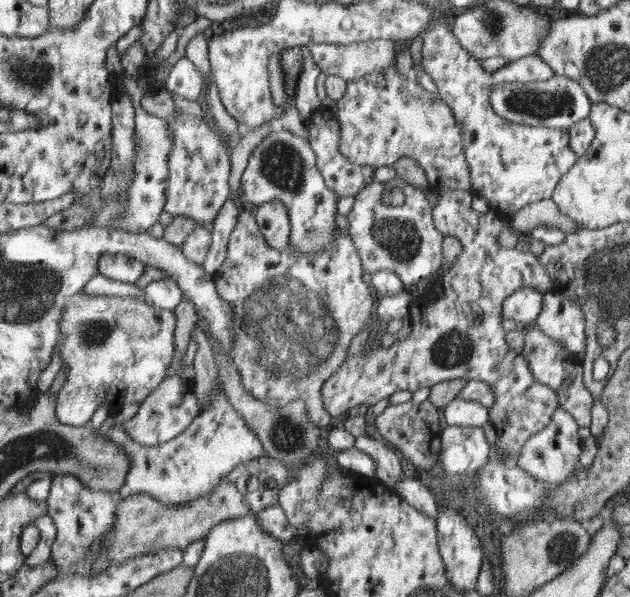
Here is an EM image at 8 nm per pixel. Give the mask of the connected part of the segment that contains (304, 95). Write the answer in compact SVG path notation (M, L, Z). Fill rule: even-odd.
M308 45L300 46L300 51L302 51L302 74L298 81L296 108L302 119L307 122L322 107L322 101L318 98L316 91L316 81L321 70L316 62L312 60Z

